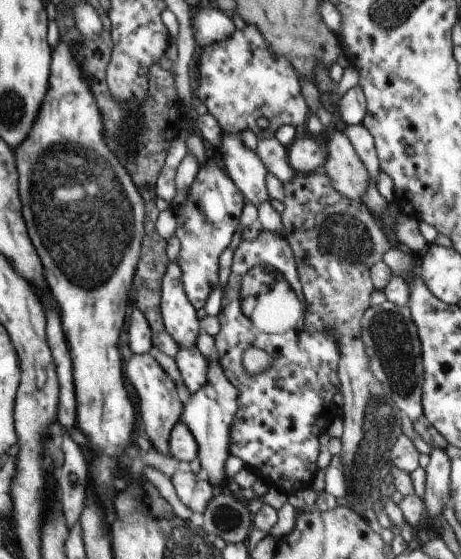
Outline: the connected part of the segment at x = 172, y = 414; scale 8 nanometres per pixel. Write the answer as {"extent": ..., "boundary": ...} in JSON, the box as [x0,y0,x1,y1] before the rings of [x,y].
{"extent":[129,353,184,454],"boundary":[[[151,353],[133,355],[129,361],[129,380],[139,394],[139,412],[145,424],[145,434],[151,438],[152,447],[161,454],[170,454],[169,439],[173,427],[180,422],[184,404],[179,399],[174,380],[165,373]]]}

